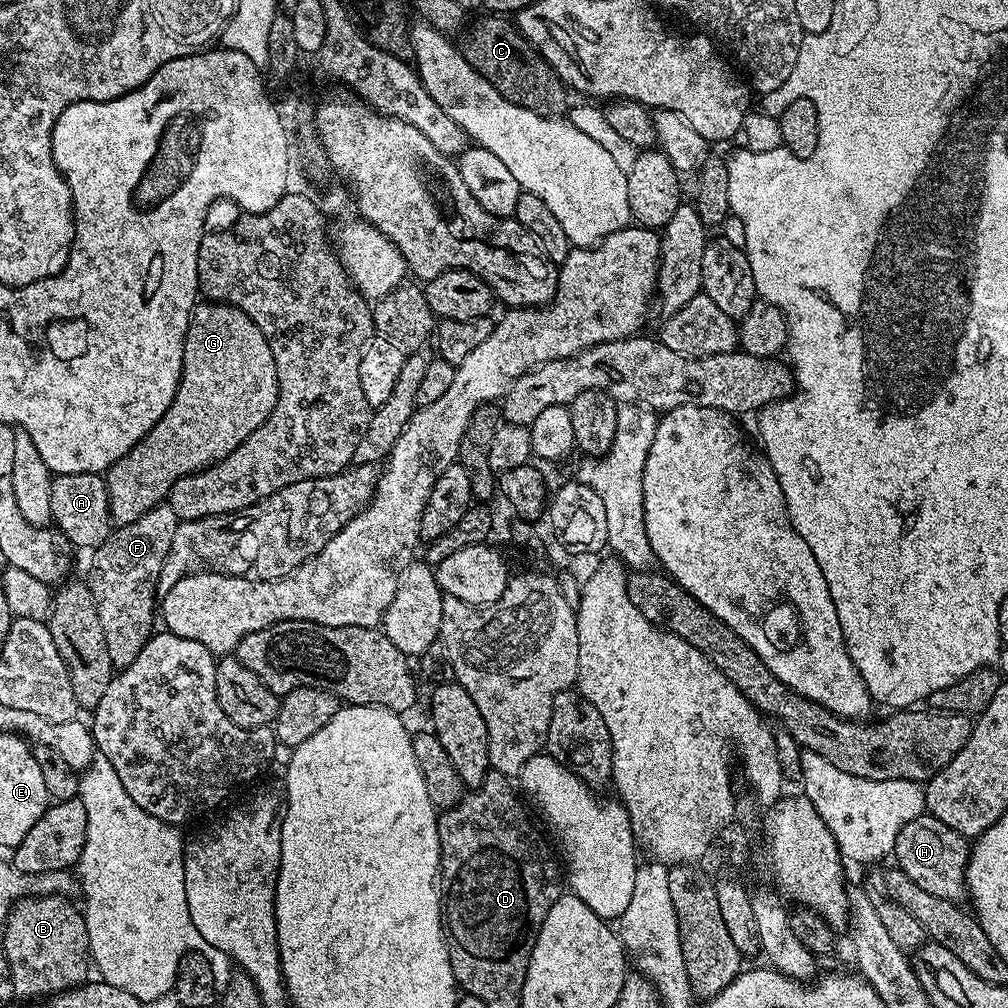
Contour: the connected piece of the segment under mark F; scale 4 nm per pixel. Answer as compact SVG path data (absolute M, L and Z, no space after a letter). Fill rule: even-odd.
M165 502L134 522L119 525L108 541L91 553L92 573L86 576L86 583L98 609L115 669L132 664L153 633L152 624L158 606L157 583L162 574L162 562L166 562L166 554L170 554L170 542L174 539L177 523L174 510Z

